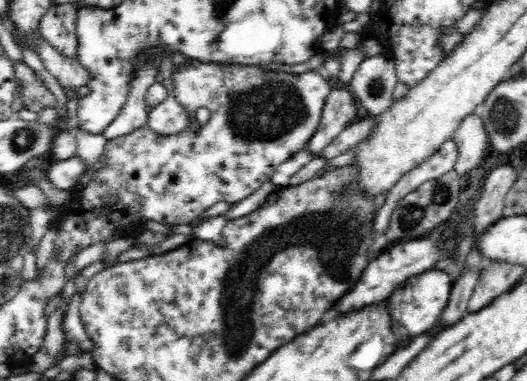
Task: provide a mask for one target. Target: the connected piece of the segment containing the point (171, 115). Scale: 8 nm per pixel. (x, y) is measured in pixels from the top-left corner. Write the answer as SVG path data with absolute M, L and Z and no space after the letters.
M170 58L170 62L162 62L159 73L164 77L162 85L166 88L168 96L163 103L153 107L152 111L148 113L147 126L164 136L181 133L190 127L192 122L187 110L174 97L170 77L174 66L172 58Z

